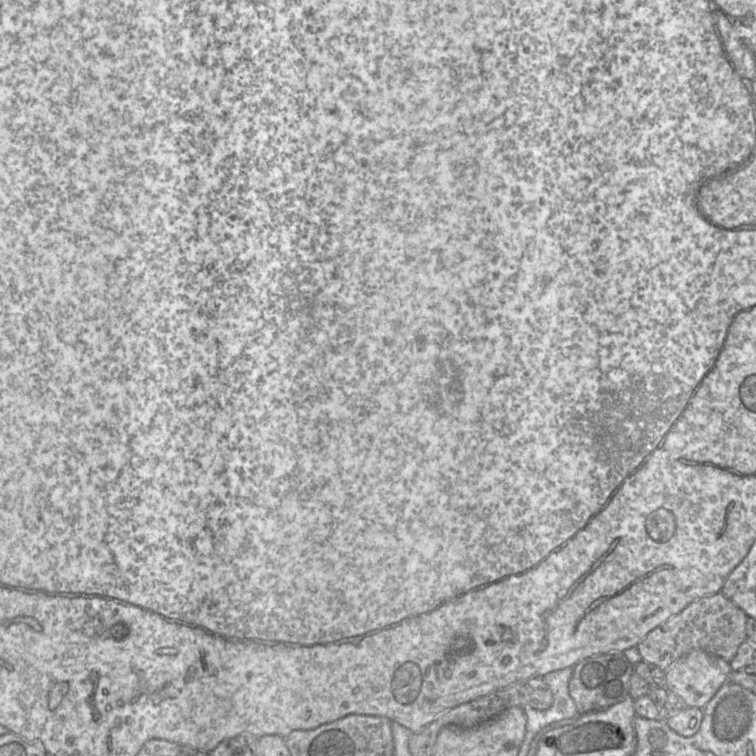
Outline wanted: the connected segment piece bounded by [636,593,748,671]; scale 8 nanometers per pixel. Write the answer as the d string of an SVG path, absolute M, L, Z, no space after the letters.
M721 593L699 598L682 611L651 630L637 645L641 660L663 671L673 662L694 650L703 650L730 662L747 639L747 615Z

